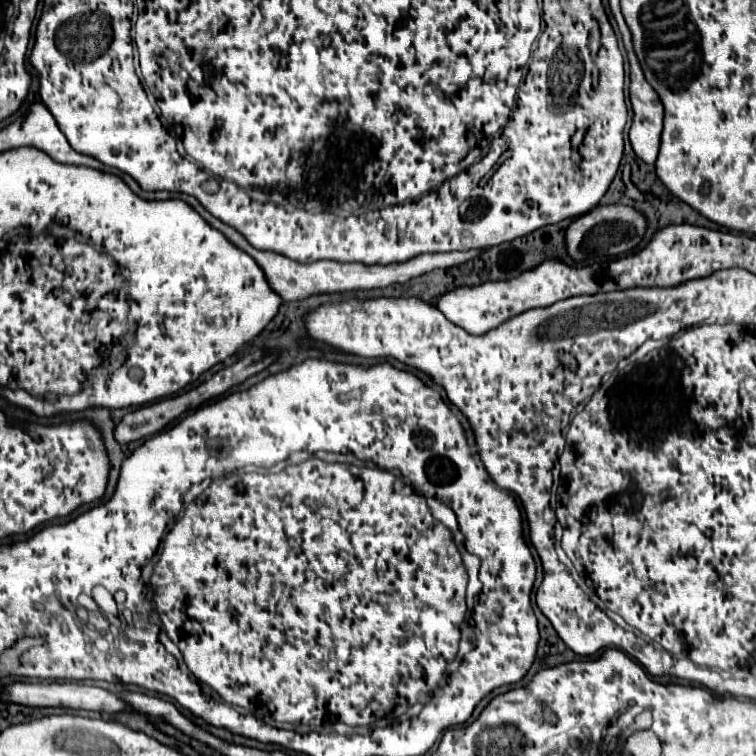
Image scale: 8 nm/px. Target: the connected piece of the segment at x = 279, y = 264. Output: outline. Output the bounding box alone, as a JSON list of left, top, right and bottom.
[122,175,482,301]

